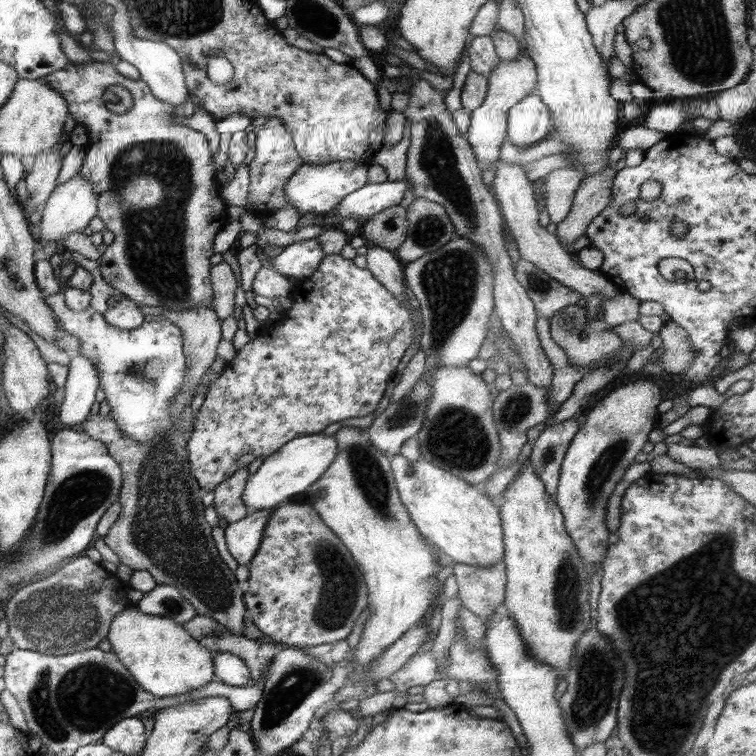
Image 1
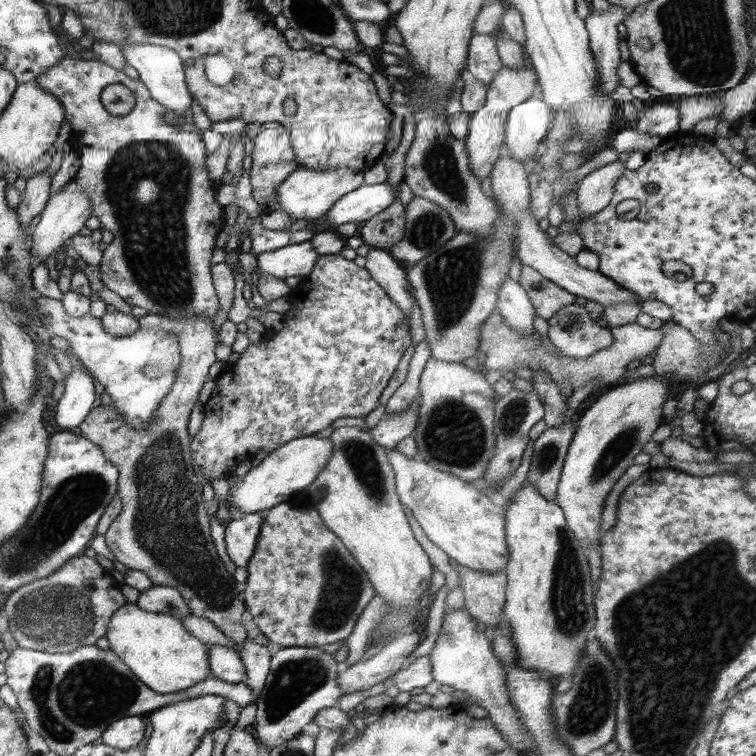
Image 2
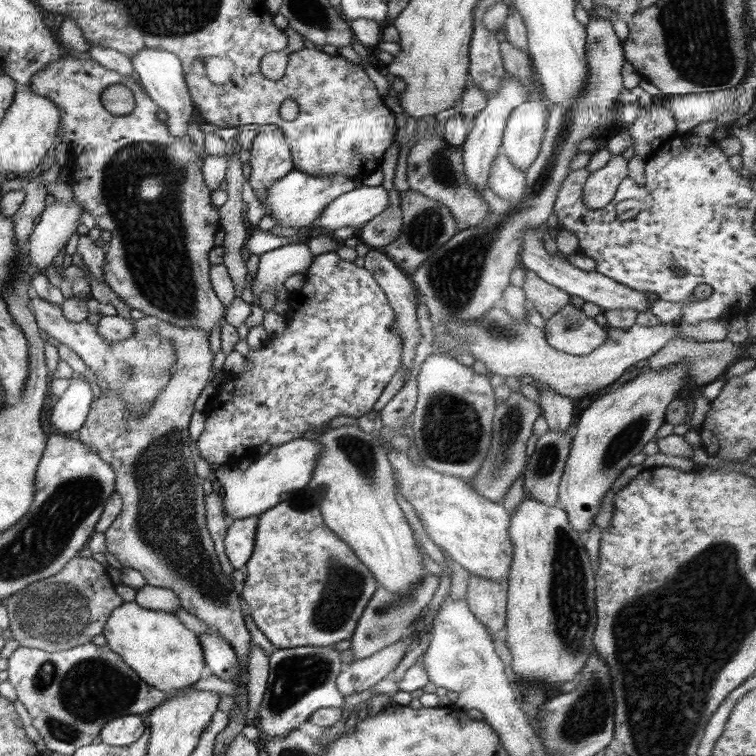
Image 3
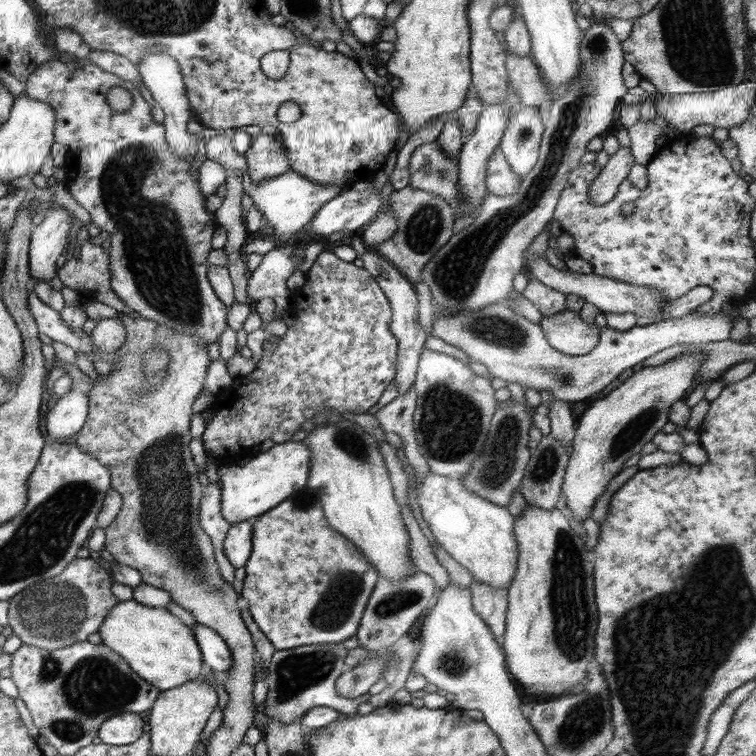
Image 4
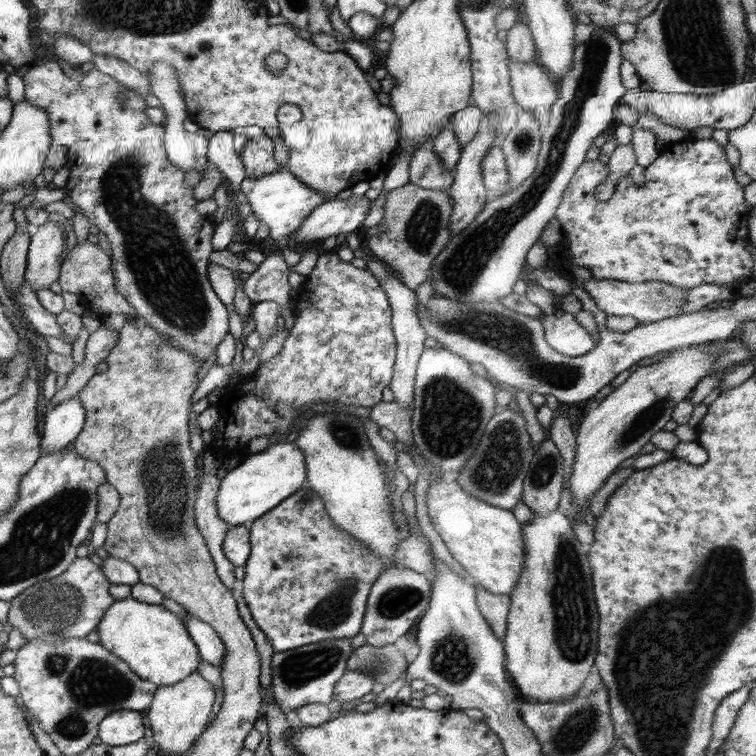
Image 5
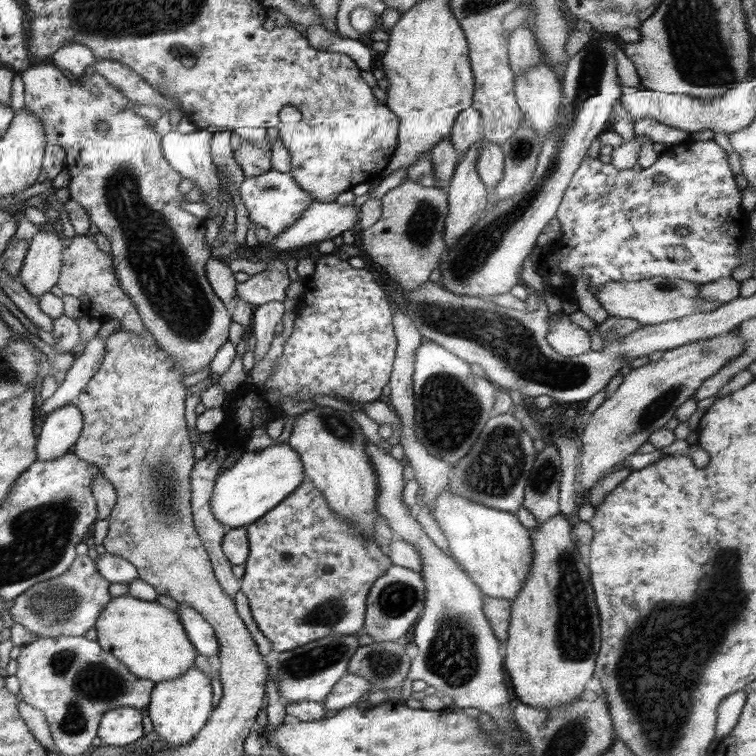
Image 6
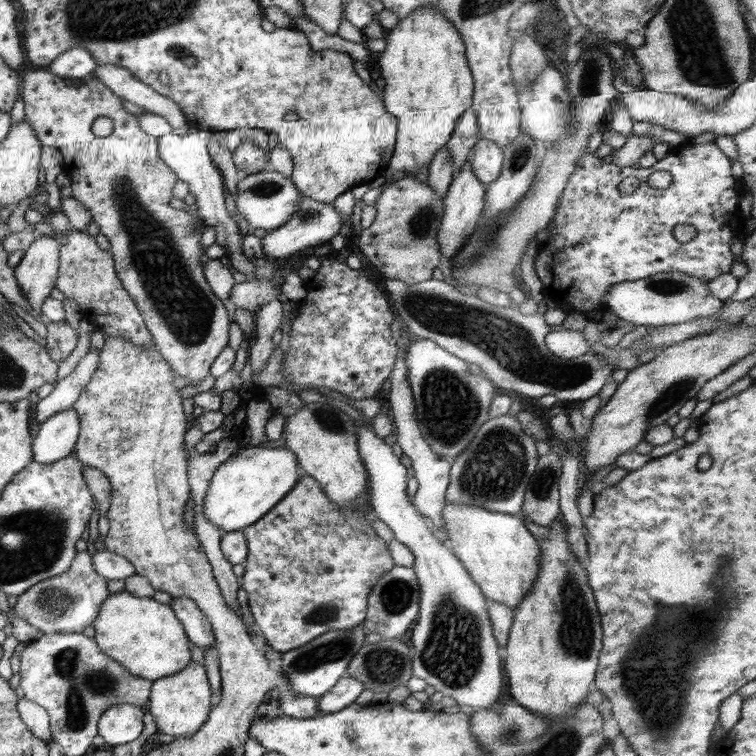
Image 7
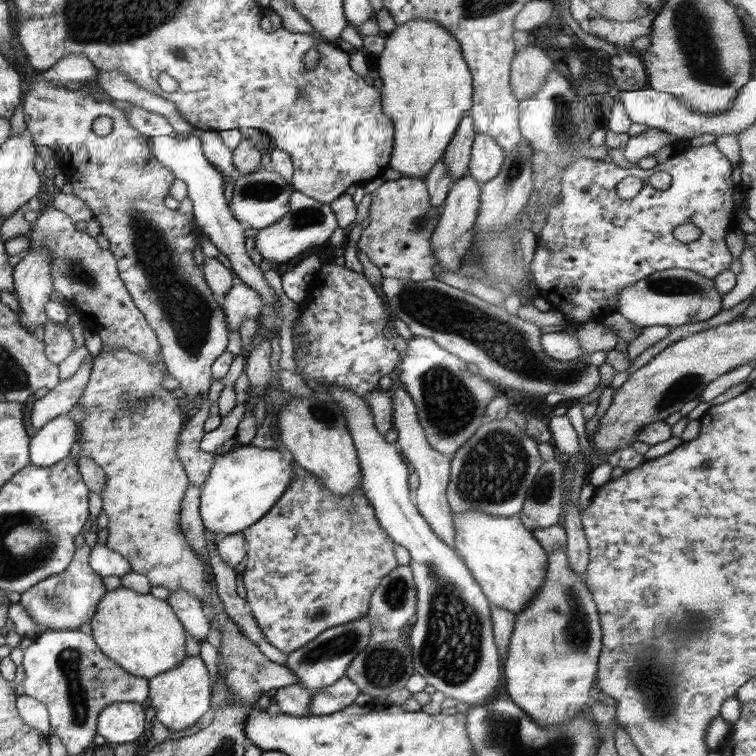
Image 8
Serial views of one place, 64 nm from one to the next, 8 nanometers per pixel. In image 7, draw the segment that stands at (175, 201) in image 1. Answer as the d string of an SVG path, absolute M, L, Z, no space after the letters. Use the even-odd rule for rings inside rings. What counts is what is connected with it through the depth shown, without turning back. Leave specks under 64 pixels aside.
M38 68L37 70L26 72L24 78L22 78L21 85L23 86L22 94L25 103L26 122L30 123L33 127L34 133L37 135L37 138L39 138L41 144L54 146L58 148L59 152L62 152L64 163L63 170L70 175L72 188L71 196L76 198L76 200L80 200L91 213L94 224L100 227L100 232L110 241L111 248L109 251L112 253L115 262L116 274L118 278L120 278L126 292L133 298L140 314L142 314L144 322L154 338L154 346L160 352L160 355L164 357L164 360L168 361L174 376L188 378L188 380L190 380L189 386L201 384L204 378L210 374L210 367L214 359L216 359L216 357L223 352L225 347L228 346L228 329L230 328L231 321L230 316L228 316L228 311L224 307L224 303L212 292L204 274L204 263L206 260L205 248L200 245L200 238L205 231L204 223L200 221L199 216L192 216L187 211L170 207L171 198L174 196L172 188L174 188L174 184L178 182L179 178L168 165L164 164L164 160L160 158L160 139L143 132L136 116L126 112L123 108L123 100L116 96L116 94L113 94L112 90L110 90L108 86L105 86L95 76L83 80L82 82L69 83L68 80L63 80L55 76L48 68ZM100 116L111 118L114 124L114 131L110 136L106 136L106 138L97 138L91 130L92 123L96 118L100 118Z

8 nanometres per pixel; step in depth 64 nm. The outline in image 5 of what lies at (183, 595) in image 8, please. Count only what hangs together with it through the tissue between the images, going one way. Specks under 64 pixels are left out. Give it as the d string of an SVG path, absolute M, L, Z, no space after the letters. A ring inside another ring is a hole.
M188 612L184 622L188 633L190 633L190 638L198 647L201 660L212 664L212 666L221 666L224 654L226 654L226 647L214 628Z

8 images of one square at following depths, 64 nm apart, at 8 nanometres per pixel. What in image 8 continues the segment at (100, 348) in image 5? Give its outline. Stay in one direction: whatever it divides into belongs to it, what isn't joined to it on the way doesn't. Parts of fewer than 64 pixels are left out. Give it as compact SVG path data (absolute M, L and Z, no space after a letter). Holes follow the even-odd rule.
M88 361L82 363L78 371L69 379L62 379L54 389L40 399L36 399L31 411L32 425L36 430L60 415L67 415L79 403L86 385L89 383L92 367Z

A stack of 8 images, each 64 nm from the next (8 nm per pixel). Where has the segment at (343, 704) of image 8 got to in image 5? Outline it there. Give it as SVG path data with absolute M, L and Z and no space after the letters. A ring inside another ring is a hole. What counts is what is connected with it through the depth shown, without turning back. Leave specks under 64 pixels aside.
M347 670L335 685L331 708L338 711L340 703L356 701L369 694L375 684L375 679L364 671Z

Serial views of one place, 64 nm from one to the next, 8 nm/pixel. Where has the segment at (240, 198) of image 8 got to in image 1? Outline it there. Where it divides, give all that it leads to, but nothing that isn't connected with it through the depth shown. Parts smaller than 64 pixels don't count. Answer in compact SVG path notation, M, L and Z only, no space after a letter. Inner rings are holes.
M350 159L346 161L336 161L324 165L314 165L303 163L284 184L288 203L300 211L301 216L306 213L322 215L331 210L336 210L340 202L344 201L347 194L359 190L368 183L368 163L358 163Z

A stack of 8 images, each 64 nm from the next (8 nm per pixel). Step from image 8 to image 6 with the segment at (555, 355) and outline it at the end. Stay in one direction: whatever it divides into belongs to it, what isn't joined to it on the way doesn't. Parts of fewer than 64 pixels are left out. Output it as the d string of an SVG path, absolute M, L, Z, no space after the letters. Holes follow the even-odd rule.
M566 314L558 321L549 323L547 342L564 357L578 357L591 351L590 335Z

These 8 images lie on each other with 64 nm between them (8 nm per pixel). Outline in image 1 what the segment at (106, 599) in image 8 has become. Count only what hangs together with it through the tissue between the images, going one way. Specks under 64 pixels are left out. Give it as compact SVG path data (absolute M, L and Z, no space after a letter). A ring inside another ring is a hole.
M130 606L112 620L107 638L112 651L134 676L134 681L156 698L198 691L216 680L214 653L170 618L150 616Z

